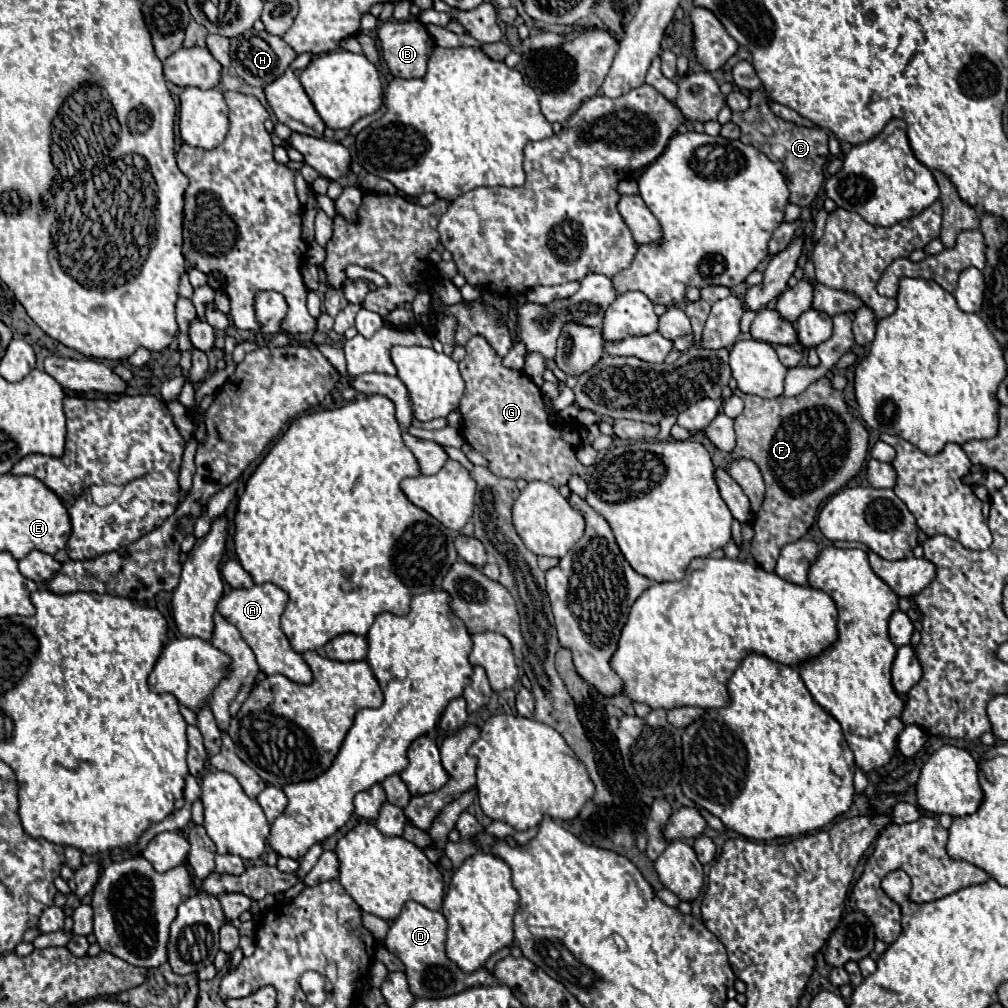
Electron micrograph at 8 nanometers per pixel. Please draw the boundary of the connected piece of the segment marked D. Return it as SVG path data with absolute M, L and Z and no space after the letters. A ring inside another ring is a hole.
M408 901L400 913L400 917L392 923L388 937L386 937L386 949L396 955L404 967L406 967L406 979L410 985L410 991L416 997L450 997L456 995L472 985L494 985L496 979L486 969L478 969L474 973L464 973L454 961L450 961L444 953L444 941L446 941L446 919L440 911L430 911L428 907Z

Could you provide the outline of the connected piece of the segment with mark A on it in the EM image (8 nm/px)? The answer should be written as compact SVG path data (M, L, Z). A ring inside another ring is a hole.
M264 583L264 585L254 585L250 589L232 589L226 597L220 599L218 611L226 621L230 621L240 631L242 639L254 651L256 661L266 675L280 673L292 679L294 683L308 685L312 683L312 671L304 661L304 657L292 649L290 641L280 629L280 617L284 613L286 603L288 603L288 595L280 587L272 583Z

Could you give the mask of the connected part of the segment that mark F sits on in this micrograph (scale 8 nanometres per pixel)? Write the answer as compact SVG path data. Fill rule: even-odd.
M820 377L818 381L810 383L808 389L796 397L762 399L744 393L736 395L744 399L744 411L734 419L736 447L732 451L732 457L752 459L762 471L766 483L766 499L754 523L752 555L764 571L774 571L782 547L802 539L814 523L820 503L840 491L862 469L862 463L868 455L868 431L862 421L848 411L844 393L834 389L828 377Z

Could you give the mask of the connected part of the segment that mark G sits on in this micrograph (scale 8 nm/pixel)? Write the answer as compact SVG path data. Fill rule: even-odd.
M474 335L466 343L466 357L460 361L460 373L466 381L466 391L458 409L464 423L462 435L478 453L482 453L488 459L488 469L496 477L526 481L540 479L554 485L556 489L568 485L572 475L578 475L582 479L586 477L586 467L576 459L576 451L582 445L580 427L554 427L552 423L548 423L548 413L544 409L540 389L526 373L504 367L502 357L492 349L492 345L482 335Z

